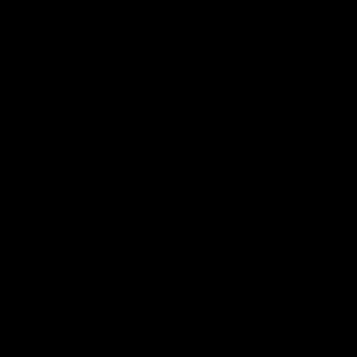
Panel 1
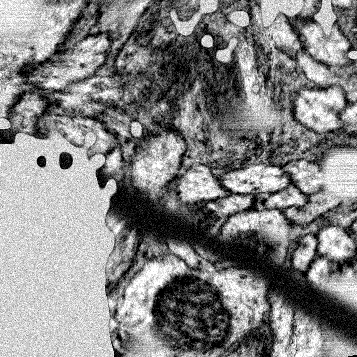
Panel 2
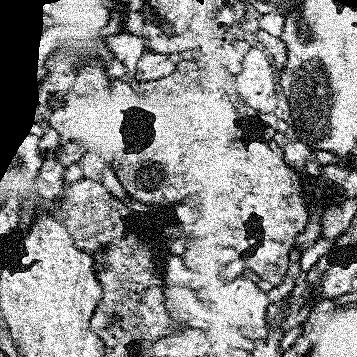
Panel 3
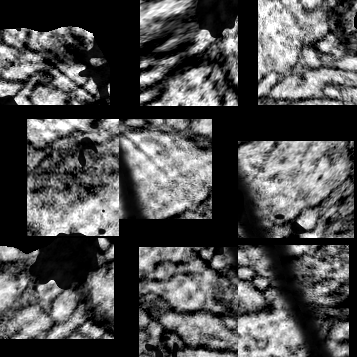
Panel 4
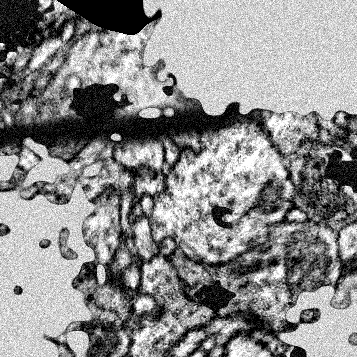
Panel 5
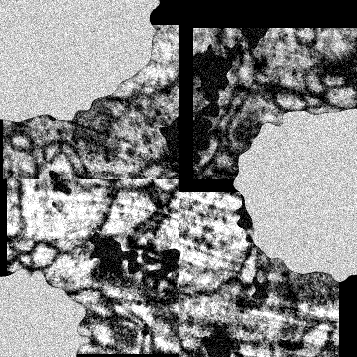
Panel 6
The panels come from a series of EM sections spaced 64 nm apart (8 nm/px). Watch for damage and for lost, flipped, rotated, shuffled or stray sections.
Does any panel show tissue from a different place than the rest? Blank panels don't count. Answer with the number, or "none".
2

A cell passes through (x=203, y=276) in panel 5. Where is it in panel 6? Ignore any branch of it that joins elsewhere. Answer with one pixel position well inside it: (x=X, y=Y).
(x=264, y=335)

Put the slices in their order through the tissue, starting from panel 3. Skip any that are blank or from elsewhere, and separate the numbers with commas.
3, 4, 6, 5

